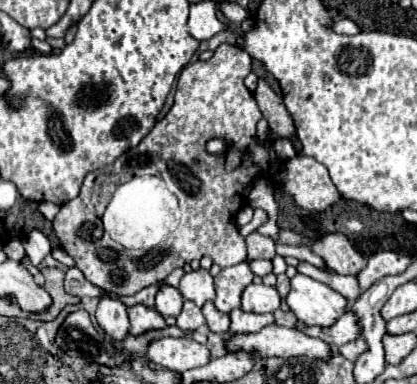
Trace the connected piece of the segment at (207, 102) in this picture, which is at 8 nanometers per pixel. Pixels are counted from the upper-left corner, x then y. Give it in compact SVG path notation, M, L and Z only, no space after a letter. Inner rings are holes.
M221 44L215 50L213 58L207 62L197 60L193 64L187 64L177 80L175 104L165 114L165 118L155 122L153 130L147 134L147 138L143 138L143 142L139 142L139 146L127 150L127 154L121 154L113 162L115 170L127 170L127 174L133 174L135 178L131 178L129 182L121 184L115 190L103 212L101 218L103 224L93 204L93 186L95 186L93 180L97 178L99 172L87 176L79 196L61 206L59 214L53 220L53 228L57 238L61 240L61 248L75 260L75 266L97 288L113 296L129 296L137 294L141 288L165 280L175 268L191 260L199 260L205 254L209 254L213 262L219 264L221 268L239 264L247 258L245 240L241 238L239 230L231 224L231 214L235 216L237 208L247 204L249 190L261 172L265 172L265 176L269 178L279 170L271 142L261 142L255 136L255 122L261 118L261 110L253 94L243 84L243 78L249 72L251 72L251 56L245 50L231 44ZM215 136L225 138L229 142L227 152L221 154L219 158L205 152L205 142Z

